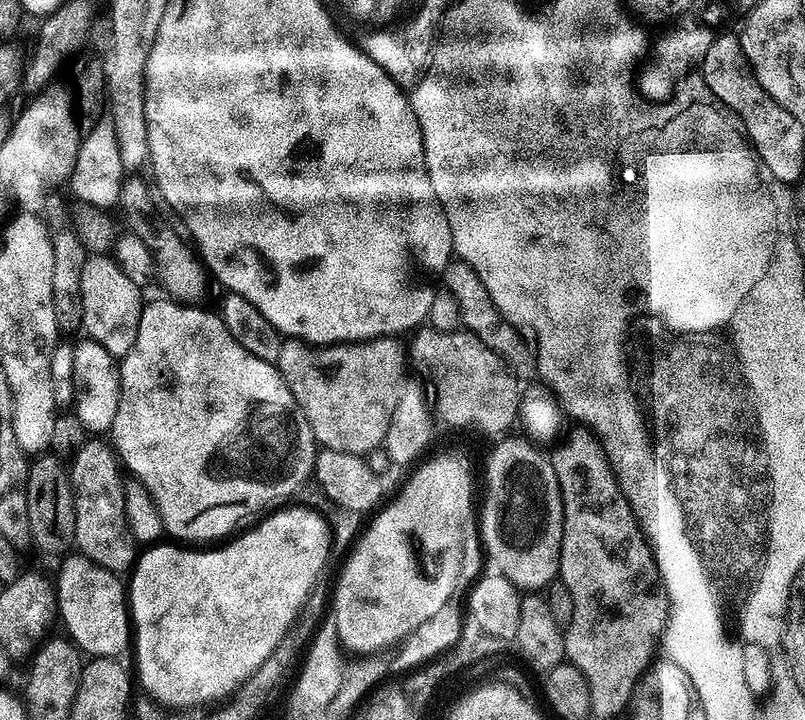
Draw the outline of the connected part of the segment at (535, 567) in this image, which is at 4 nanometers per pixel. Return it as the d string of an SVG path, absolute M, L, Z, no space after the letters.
M500 438L495 441L496 444L492 448L492 453L488 456L488 465L484 468L484 509L480 512L480 520L478 520L479 536L482 541L483 551L486 553L487 559L496 563L495 571L506 577L506 579L515 584L521 590L544 590L553 580L557 579L560 570L560 543L562 542L562 534L564 533L564 503L560 497L560 487L558 486L558 478L556 471L552 465L551 459L547 455L544 456L535 448L533 441L528 438L524 440L504 440L508 438Z

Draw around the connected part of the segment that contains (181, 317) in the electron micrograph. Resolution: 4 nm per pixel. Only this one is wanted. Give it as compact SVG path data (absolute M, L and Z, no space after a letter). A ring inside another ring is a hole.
M163 298L163 299L164 299L164 300L156 300L156 301L154 301L154 302L153 302L153 304L152 304L152 301L151 301L151 302L148 302L148 303L145 303L145 306L144 306L144 309L143 309L143 310L142 310L142 318L141 318L141 319L140 319L140 321L139 321L139 322L138 322L138 338L134 338L134 346L130 346L130 350L129 350L129 351L128 351L128 352L127 352L127 354L125 354L125 356L124 356L124 357L123 357L123 358L122 358L122 359L121 359L121 360L120 360L120 361L119 361L119 364L118 364L118 367L119 367L119 369L120 369L120 397L119 397L119 398L118 398L118 414L114 414L114 422L113 422L113 423L112 423L112 426L111 426L111 429L110 429L110 443L111 443L111 445L112 445L112 447L113 447L113 449L114 449L114 451L115 451L115 453L116 453L116 455L117 455L117 457L118 457L118 459L119 459L119 461L120 461L120 463L121 463L121 465L123 465L123 467L124 467L124 468L125 468L125 469L127 469L127 471L128 471L128 468L129 468L129 470L130 470L130 471L132 471L132 473L131 473L131 475L132 475L132 476L133 476L133 477L135 477L135 479L137 479L137 480L139 480L139 482L140 482L140 484L141 484L141 485L142 485L142 486L146 486L146 490L147 490L147 491L148 491L148 493L150 493L150 494L151 494L151 495L152 495L152 501L154 501L154 503L156 503L156 505L157 505L157 506L158 506L158 514L162 514L162 522L163 522L163 523L164 523L164 531L165 531L165 533L167 533L167 535L168 535L168 536L169 536L169 537L172 537L172 536L177 536L177 538L176 538L176 537L172 537L172 538L175 538L175 539L176 539L176 540L177 540L177 541L180 541L180 542L192 542L192 541L188 541L188 540L212 540L212 541L208 541L208 542L216 542L216 541L219 541L219 540L216 540L216 539L218 539L218 538L219 538L219 536L224 536L224 535L226 535L226 534L227 534L227 532L232 532L232 531L233 531L233 532L232 532L232 533L235 533L235 532L236 532L236 531L237 531L237 529L236 529L236 530L235 530L235 528L236 528L236 527L238 527L238 526L239 526L239 524L240 524L240 523L242 523L242 522L243 522L243 520L244 520L244 519L246 519L246 518L247 518L247 516L252 516L252 515L254 515L254 514L255 514L255 512L260 512L260 511L261 511L261 512L260 512L260 513L263 513L263 512L264 512L264 511L265 511L265 510L268 510L268 509L271 509L271 508L272 508L272 507L273 507L273 506L276 506L276 505L279 505L279 504L280 504L280 503L281 503L281 502L284 502L284 501L280 501L280 502L279 502L279 500L284 500L284 499L286 499L286 498L287 498L287 496L292 496L292 495L294 495L294 494L295 494L295 492L296 492L296 491L298 491L298 490L299 490L299 488L300 488L300 487L302 487L302 486L303 486L303 484L304 484L304 483L306 483L306 482L307 482L307 480L310 480L310 477L311 477L311 476L312 476L312 475L313 475L313 468L314 468L314 466L315 466L315 460L316 460L316 455L317 455L317 451L318 451L318 445L317 445L317 442L316 442L316 439L315 439L315 438L314 438L314 434L313 434L313 433L312 433L312 431L311 431L311 430L310 430L310 422L306 422L306 418L305 418L305 417L304 417L304 415L303 415L303 414L302 414L302 410L301 410L301 409L300 409L300 407L299 407L299 406L298 406L298 402L294 402L294 394L290 394L290 390L289 390L289 389L288 389L288 384L287 384L287 382L285 382L285 380L283 380L283 379L282 379L282 377L280 377L280 372L279 372L279 371L278 371L278 370L277 370L277 368L276 368L276 365L275 365L275 364L271 364L271 363L270 363L270 362L262 362L262 358L254 358L254 354L250 354L250 350L245 350L245 348L244 348L244 347L242 347L242 346L238 346L238 342L234 342L234 334L230 334L230 330L226 330L226 326L225 326L225 325L224 325L224 320L223 320L223 318L222 318L222 317L220 317L220 315L218 315L218 314L217 314L217 313L216 313L216 312L215 312L215 311L212 311L212 312L206 312L206 311L205 311L205 310L204 310L204 309L203 309L203 308L204 308L204 307L202 307L202 306L193 306L193 305L190 305L190 304L182 304L182 303L179 303L179 302L177 302L177 301L175 301L175 300L173 300L173 299L171 299L171 298Z

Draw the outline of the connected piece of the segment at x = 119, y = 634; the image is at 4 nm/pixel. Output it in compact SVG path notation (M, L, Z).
M68 554L61 560L64 561L54 575L55 611L64 623L67 639L89 657L119 657L119 652L130 644L130 609L121 577L79 554Z

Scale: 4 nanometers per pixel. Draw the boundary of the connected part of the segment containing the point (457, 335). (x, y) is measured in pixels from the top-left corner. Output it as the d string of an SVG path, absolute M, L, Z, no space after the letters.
M421 326L411 333L410 360L432 383L431 403L434 416L448 428L469 428L484 436L499 437L512 423L517 423L522 392L503 362L473 332L443 332Z

